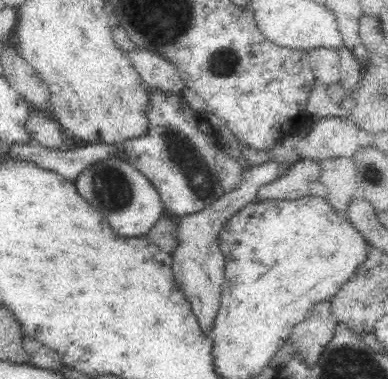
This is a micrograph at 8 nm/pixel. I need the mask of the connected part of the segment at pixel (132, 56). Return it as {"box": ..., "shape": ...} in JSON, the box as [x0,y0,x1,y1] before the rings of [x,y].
{"box":[127,46,184,94],"shape":[[[134,46],[127,55],[138,76],[149,88],[174,94],[180,94],[184,88],[180,73],[167,58],[138,46]]]}

